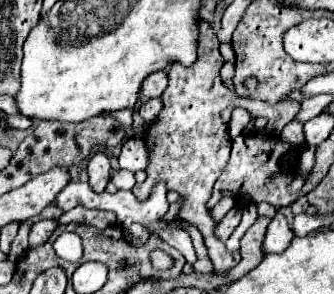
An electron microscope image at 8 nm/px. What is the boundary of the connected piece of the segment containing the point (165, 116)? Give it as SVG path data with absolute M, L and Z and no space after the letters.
M200 20L200 44L198 44L198 60L194 66L184 68L180 64L174 64L168 72L168 88L162 94L162 110L156 116L152 124L148 124L144 132L146 148L148 148L148 166L146 174L148 178L142 184L136 184L132 188L138 202L146 202L150 198L152 188L156 182L164 182L168 190L178 192L184 196L184 206L180 210L180 218L194 224L208 246L208 256L214 264L214 270L218 274L226 274L230 268L234 268L240 262L240 254L226 252L224 244L214 238L214 220L208 214L206 202L212 194L212 186L216 178L222 174L228 158L230 158L232 139L228 133L228 125L220 120L220 112L232 104L238 104L242 108L260 108L260 116L268 118L276 132L280 132L290 122L290 100L280 102L276 106L264 104L260 100L248 100L238 98L234 90L224 86L220 80L220 68L224 64L224 58L218 50L220 42L214 34L214 30L208 26L206 20Z

